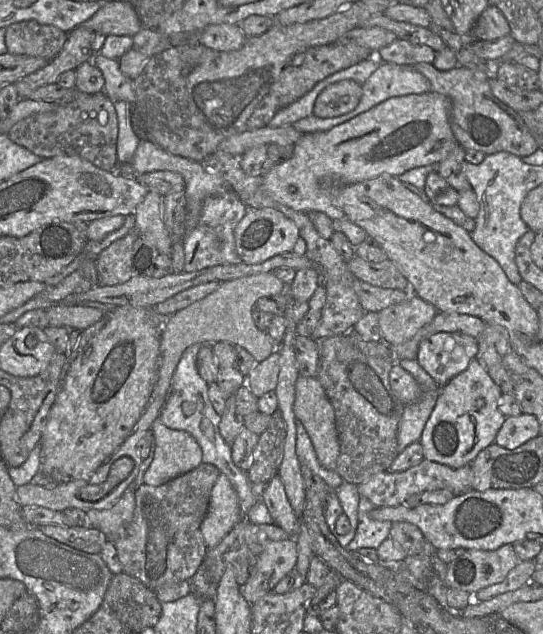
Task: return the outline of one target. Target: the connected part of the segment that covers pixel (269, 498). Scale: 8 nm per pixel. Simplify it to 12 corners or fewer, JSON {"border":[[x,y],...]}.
{"border":[[279,475],[266,484],[261,500],[274,524],[296,537],[300,519]]}

